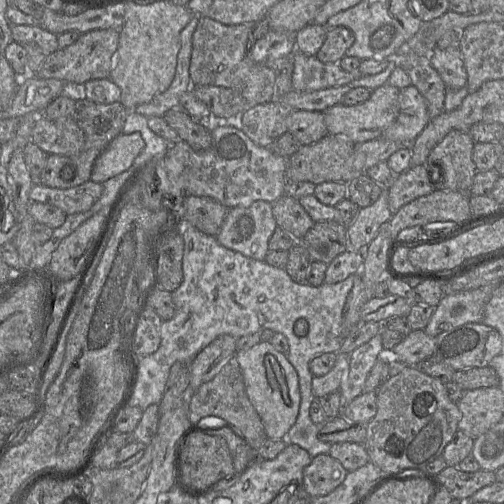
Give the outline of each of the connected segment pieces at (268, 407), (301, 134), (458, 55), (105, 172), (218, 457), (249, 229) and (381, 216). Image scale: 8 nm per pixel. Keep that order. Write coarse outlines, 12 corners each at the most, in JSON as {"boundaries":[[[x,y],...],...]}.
{"boundaries":[[[267,341],[237,351],[267,438],[286,439],[301,400],[293,365]],[[294,110],[287,127],[302,145],[329,134],[320,111]],[[460,46],[435,47],[430,61],[447,89],[467,84]],[[139,132],[119,134],[96,159],[90,180],[103,183],[132,166]],[[200,431],[181,444],[183,484],[204,490],[234,467],[227,441]],[[272,203],[230,208],[216,239],[265,260]],[[387,187],[347,227],[349,249],[363,252],[392,215]]]}

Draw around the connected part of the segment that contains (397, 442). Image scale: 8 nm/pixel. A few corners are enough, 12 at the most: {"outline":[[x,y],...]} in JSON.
{"outline":[[417,366],[376,390],[370,462],[422,469],[442,455],[461,412]]}

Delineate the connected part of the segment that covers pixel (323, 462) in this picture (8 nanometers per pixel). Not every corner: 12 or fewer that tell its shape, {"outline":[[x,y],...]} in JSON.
{"outline":[[319,454],[303,470],[309,497],[327,495],[347,473]]}

